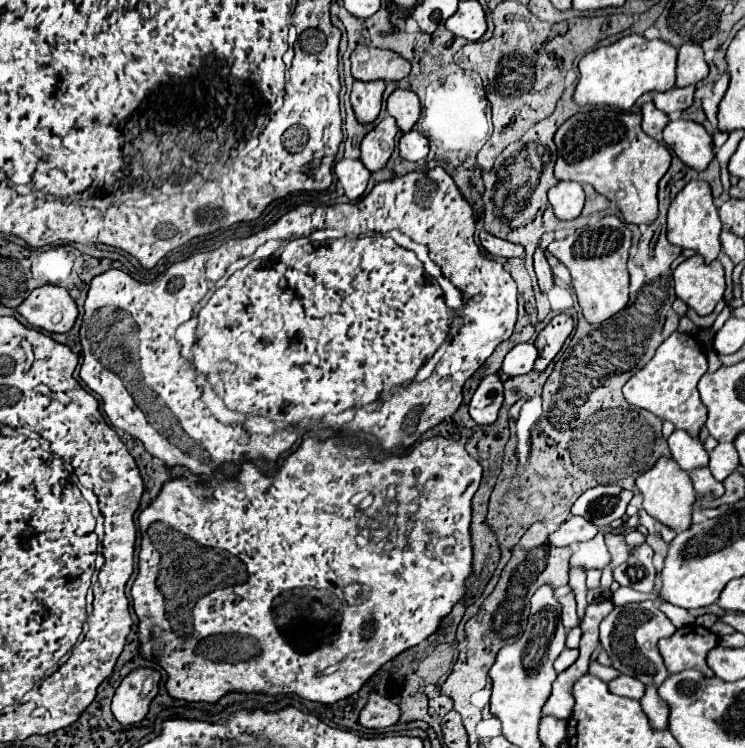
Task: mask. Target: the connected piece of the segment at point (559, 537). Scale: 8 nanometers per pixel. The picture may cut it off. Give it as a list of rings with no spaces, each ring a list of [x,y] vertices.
[[[570,516],[550,538],[550,546],[578,546],[580,542],[586,542],[598,534],[598,526],[592,526],[588,520],[580,516]]]

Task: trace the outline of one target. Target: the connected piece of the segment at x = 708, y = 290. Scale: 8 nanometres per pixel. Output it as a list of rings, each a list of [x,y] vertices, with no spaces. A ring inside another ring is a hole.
[[[696,254],[684,260],[674,270],[676,296],[694,308],[700,316],[708,316],[714,306],[724,298],[726,278],[724,268],[718,260],[704,264],[704,260]]]

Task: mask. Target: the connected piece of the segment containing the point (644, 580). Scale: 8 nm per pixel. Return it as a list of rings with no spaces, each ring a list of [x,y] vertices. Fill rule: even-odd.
[[[646,542],[640,546],[628,546],[628,548],[630,548],[628,560],[612,570],[614,580],[620,586],[630,586],[640,592],[652,592],[654,580],[656,580],[656,570],[652,564],[654,550]]]

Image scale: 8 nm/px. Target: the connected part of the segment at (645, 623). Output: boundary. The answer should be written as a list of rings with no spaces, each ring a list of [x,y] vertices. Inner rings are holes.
[[[652,600],[630,602],[626,606],[614,608],[600,624],[600,642],[606,654],[610,656],[612,666],[622,674],[634,674],[634,678],[638,678],[646,686],[646,694],[642,696],[640,704],[654,728],[666,728],[666,720],[668,720],[668,706],[658,696],[658,688],[668,678],[670,672],[666,670],[664,660],[658,652],[658,640],[670,638],[674,632],[676,626],[660,612],[658,604]]]

